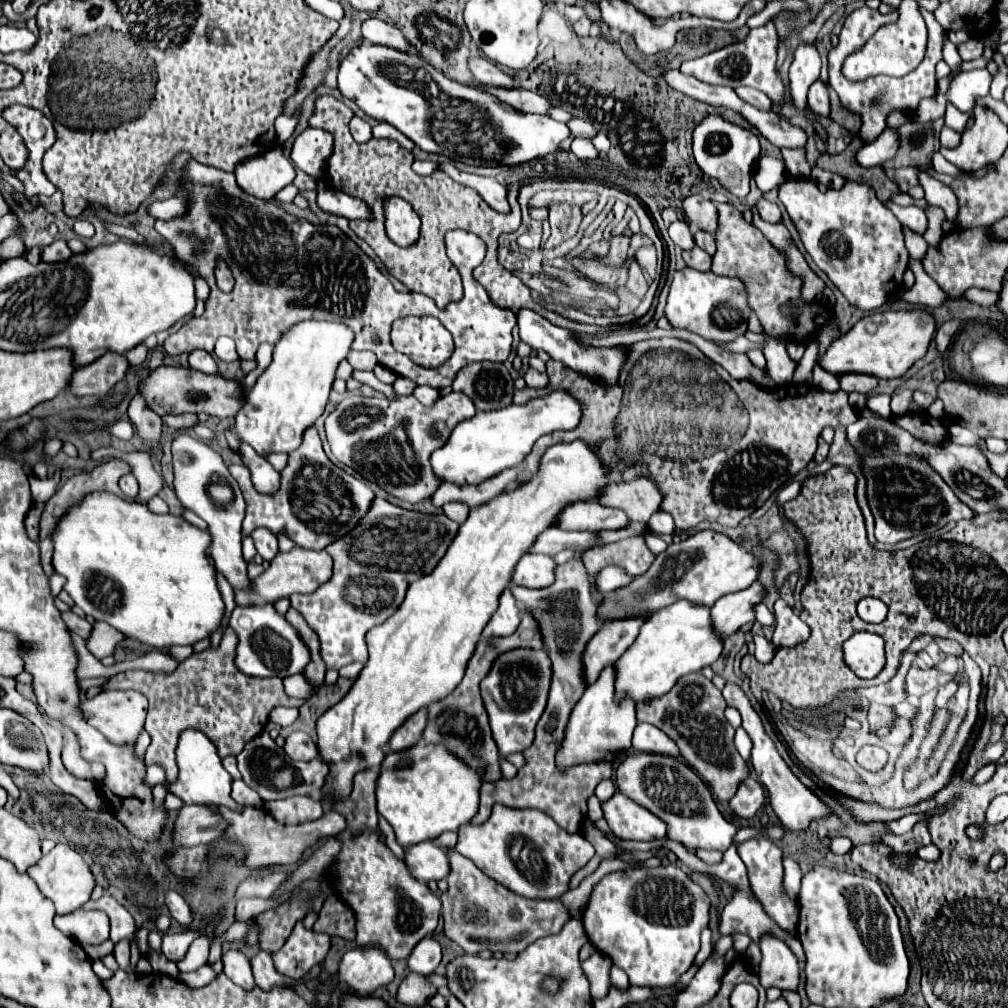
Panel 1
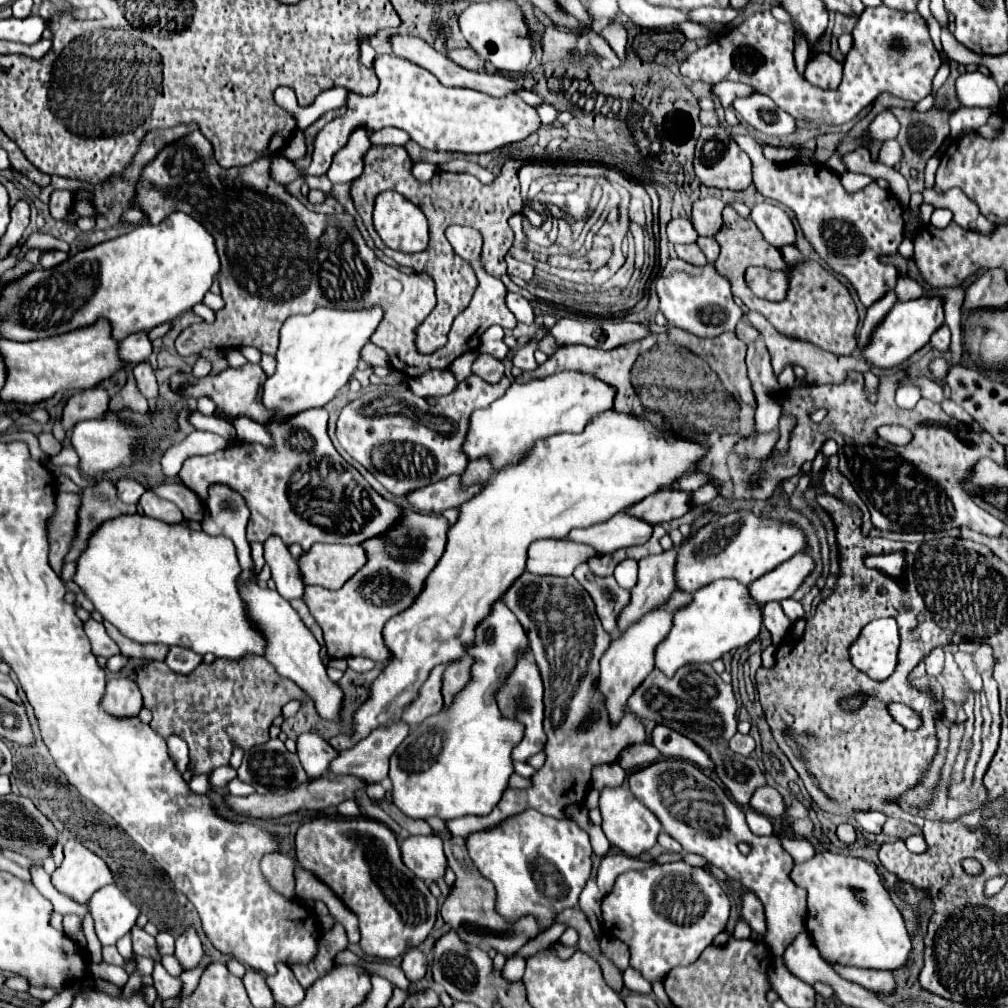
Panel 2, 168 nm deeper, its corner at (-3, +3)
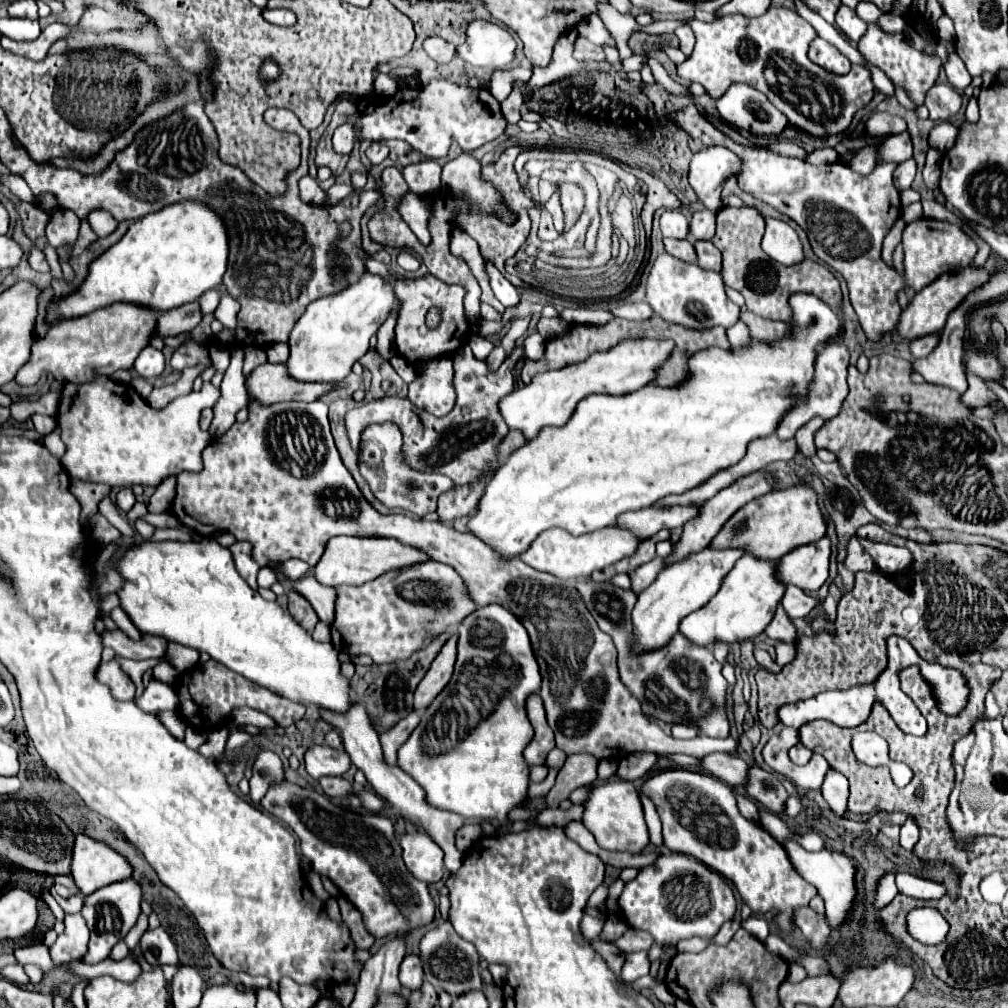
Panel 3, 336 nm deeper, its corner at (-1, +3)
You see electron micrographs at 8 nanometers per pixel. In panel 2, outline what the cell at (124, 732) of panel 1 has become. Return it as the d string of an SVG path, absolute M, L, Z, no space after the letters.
M114 677L106 685L104 709L112 715L138 715L142 709L142 695L134 679Z

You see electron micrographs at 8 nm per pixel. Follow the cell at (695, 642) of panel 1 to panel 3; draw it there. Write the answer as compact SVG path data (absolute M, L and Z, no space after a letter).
M742 555L738 563L734 565L734 571L722 579L722 587L706 607L690 613L680 623L682 635L690 639L690 643L698 647L712 647L714 643L742 643L748 639L754 639L764 633L764 629L770 625L770 619L774 617L776 605L780 603L784 595L784 585L776 579L774 563L756 559L752 555Z

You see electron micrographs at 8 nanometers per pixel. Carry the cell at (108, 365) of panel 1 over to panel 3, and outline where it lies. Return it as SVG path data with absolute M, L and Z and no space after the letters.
M198 301L170 309L170 311L158 315L154 337L174 337L180 333L188 333L192 327L196 327L200 323L200 319L202 319L202 315L200 315Z

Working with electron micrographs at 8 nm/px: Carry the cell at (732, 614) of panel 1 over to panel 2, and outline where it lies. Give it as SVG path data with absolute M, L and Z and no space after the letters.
M800 551L792 559L780 563L776 569L770 573L758 577L750 589L752 597L758 603L768 603L768 601L782 601L786 597L792 597L794 591L806 581L806 577L814 571L814 559L810 553Z

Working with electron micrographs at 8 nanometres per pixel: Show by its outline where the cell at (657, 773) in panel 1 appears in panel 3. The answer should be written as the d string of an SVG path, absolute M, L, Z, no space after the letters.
M672 767L646 779L640 791L654 803L664 833L664 845L674 853L690 855L730 879L752 913L778 911L782 935L794 933L794 911L806 907L816 887L806 883L792 867L784 847L756 823L744 819L728 785L712 775Z

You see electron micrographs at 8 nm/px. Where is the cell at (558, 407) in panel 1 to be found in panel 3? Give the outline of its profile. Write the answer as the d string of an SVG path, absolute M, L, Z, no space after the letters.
M628 339L612 347L610 351L590 355L582 363L566 365L556 371L544 371L532 377L524 387L516 387L514 393L504 395L498 403L500 415L506 421L510 431L520 431L524 437L534 439L540 427L562 427L572 417L576 405L588 395L626 395L644 387L652 377L658 365L670 355L672 341L654 341L654 339Z

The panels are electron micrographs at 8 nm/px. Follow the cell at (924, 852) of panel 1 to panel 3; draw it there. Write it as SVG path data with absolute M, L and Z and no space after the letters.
M906 821L902 825L902 831L900 831L900 845L906 849L906 851L912 851L912 847L916 845L918 841L918 827L914 821Z

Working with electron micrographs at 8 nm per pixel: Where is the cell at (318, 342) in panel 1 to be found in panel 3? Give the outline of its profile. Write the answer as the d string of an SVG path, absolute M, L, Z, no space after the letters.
M366 273L356 285L350 285L338 295L310 303L290 331L290 355L286 361L288 375L302 383L344 381L350 375L352 365L368 351L370 337L384 323L394 301L396 295L392 285L386 285L380 277Z

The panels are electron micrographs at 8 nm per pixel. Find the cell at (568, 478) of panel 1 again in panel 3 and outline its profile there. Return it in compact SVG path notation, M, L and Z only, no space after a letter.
M796 293L790 297L790 305L792 305L792 331L790 335L784 339L784 341L778 341L774 345L762 345L762 343L756 343L748 349L740 349L740 351L722 351L718 347L710 347L710 349L704 349L704 351L698 351L696 355L690 357L690 379L686 383L682 383L680 387L674 387L674 389L662 389L662 387L642 387L638 391L632 391L632 393L626 393L626 395L620 395L620 397L614 397L614 395L590 395L586 399L582 399L570 419L570 423L566 423L564 427L544 427L534 439L526 441L520 449L516 449L506 461L502 467L498 467L492 475L492 479L488 481L488 487L484 491L484 495L480 497L478 501L478 507L476 507L476 513L470 517L468 521L468 533L472 533L474 537L482 539L490 549L494 549L502 559L514 559L518 555L522 555L530 543L546 529L550 527L560 527L564 531L568 531L570 535L584 535L584 533L592 533L592 531L598 531L598 529L604 529L608 525L614 525L616 523L616 517L620 513L626 513L626 511L638 511L638 509L646 509L650 505L654 505L658 499L670 495L670 493L684 493L696 485L700 485L706 477L714 475L718 469L724 469L724 467L730 467L734 463L738 463L744 453L746 453L746 445L756 439L756 437L762 437L762 435L770 435L776 431L776 423L780 421L780 417L794 405L790 393L800 393L806 397L806 387L814 375L814 355L816 355L816 347L822 345L828 337L836 335L842 327L842 319L826 305L822 303L820 299L816 299L814 295L808 295L808 293Z

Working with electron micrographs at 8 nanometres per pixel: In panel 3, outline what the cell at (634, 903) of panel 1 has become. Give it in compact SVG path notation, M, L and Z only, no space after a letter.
M666 853L654 865L640 869L640 873L624 885L618 907L622 919L630 927L652 935L654 943L648 949L650 963L664 963L668 957L666 947L676 947L682 939L700 937L704 941L712 941L720 927L734 917L736 899L730 883L710 867L702 865L698 859L682 853Z

